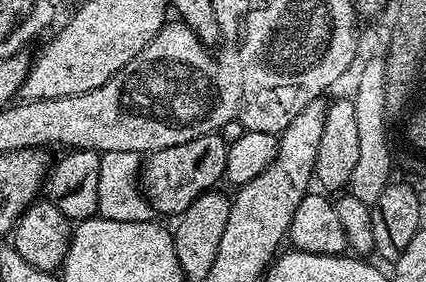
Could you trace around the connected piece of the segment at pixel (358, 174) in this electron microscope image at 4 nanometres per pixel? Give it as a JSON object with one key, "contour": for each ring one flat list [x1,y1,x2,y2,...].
{"contour":[[384,57,371,59,363,68,357,82,357,92,353,94,357,108,357,132,360,137,360,155,353,168,353,176,348,182,349,192,357,200,367,205,374,205,381,192,391,181,393,153,387,146,387,128,385,126,386,109,386,70]]}

